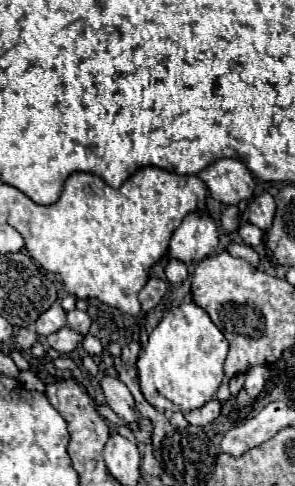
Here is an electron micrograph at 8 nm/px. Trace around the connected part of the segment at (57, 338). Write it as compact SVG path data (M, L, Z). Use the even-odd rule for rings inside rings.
M63 327L61 331L51 333L47 337L47 343L59 353L71 353L79 341L81 341L81 335L77 331L71 331L69 327Z

